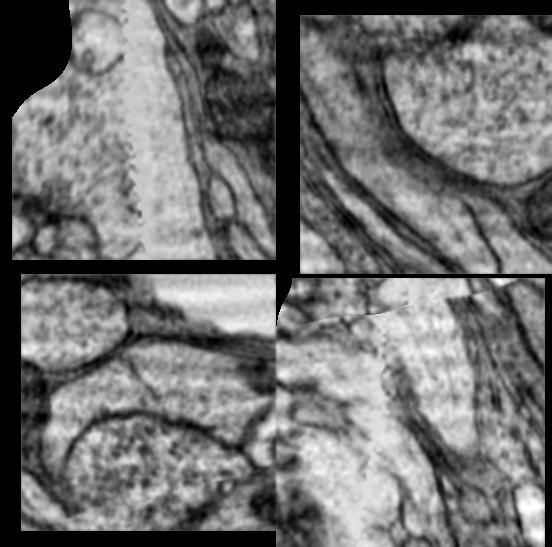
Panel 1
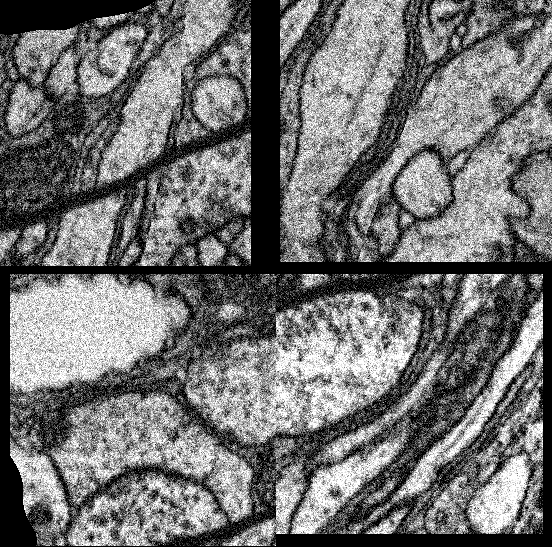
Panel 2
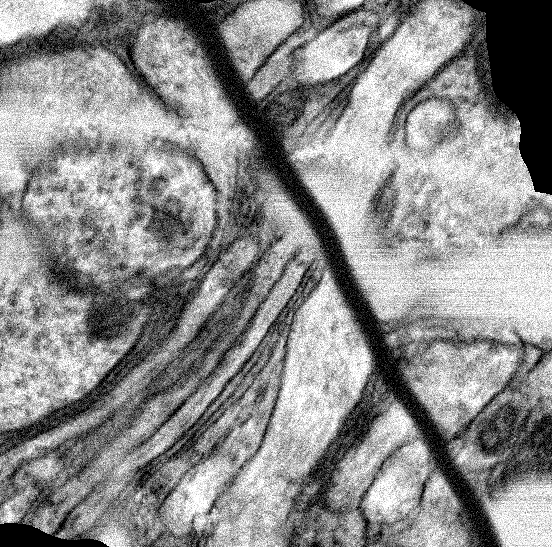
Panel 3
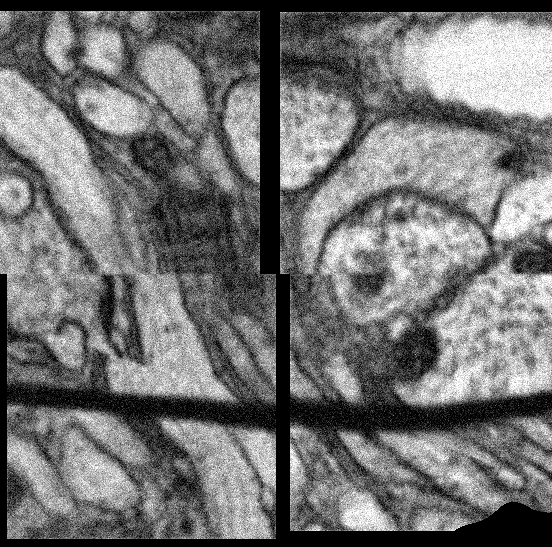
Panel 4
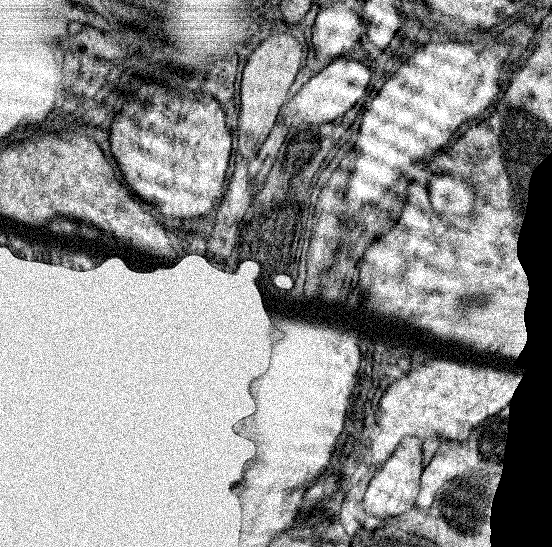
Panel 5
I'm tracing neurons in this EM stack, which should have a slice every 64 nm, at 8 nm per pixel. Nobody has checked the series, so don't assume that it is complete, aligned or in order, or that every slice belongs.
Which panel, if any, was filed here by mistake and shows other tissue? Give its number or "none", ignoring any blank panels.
none

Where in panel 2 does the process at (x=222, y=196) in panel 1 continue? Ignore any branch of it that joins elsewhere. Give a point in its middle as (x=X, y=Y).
(x=34, y=234)

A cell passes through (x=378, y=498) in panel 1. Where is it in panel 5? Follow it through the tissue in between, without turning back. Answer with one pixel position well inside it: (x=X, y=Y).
(x=399, y=485)

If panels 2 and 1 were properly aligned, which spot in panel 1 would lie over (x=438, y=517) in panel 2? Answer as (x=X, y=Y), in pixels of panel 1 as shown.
(x=363, y=263)

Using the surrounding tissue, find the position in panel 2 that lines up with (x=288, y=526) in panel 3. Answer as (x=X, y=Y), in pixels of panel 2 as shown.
(x=326, y=238)

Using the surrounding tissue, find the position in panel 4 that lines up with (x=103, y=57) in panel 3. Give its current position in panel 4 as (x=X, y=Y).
(x=383, y=130)

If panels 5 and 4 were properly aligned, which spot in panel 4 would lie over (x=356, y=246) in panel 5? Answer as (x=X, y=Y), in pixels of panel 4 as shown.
(x=96, y=250)

